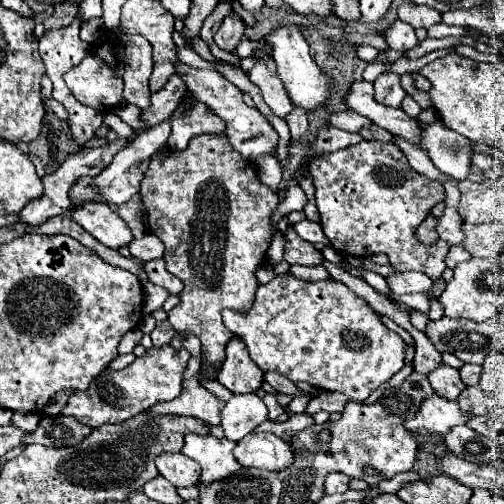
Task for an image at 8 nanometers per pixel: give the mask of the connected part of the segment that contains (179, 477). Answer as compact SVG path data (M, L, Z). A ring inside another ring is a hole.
M182 452L160 454L156 458L156 468L174 486L196 486L198 484L196 480L200 476L200 466L192 458L184 456Z

